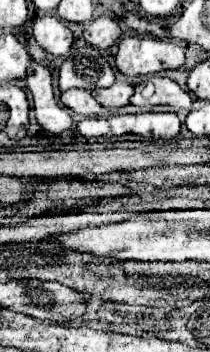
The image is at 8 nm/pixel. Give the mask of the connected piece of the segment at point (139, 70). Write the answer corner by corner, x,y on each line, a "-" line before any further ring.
126,36
118,42
116,68
122,74
154,74
184,64
184,48
170,38

